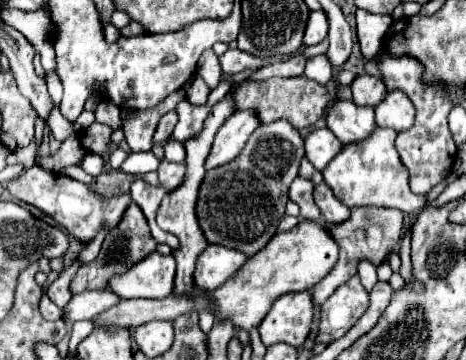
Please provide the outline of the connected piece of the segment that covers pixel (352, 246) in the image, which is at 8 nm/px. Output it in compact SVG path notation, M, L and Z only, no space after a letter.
M362 206L362 208L352 208L350 210L350 218L342 226L328 226L328 224L324 224L326 232L330 232L330 236L338 244L340 256L338 256L334 268L324 276L324 280L320 280L312 288L314 306L320 306L322 302L326 302L334 294L334 290L338 286L342 286L344 282L348 282L356 274L356 266L358 266L360 260L368 258L370 262L374 262L378 266L386 258L386 254L390 250L398 250L400 236L402 236L402 228L404 228L402 222L404 222L404 214L400 210Z

